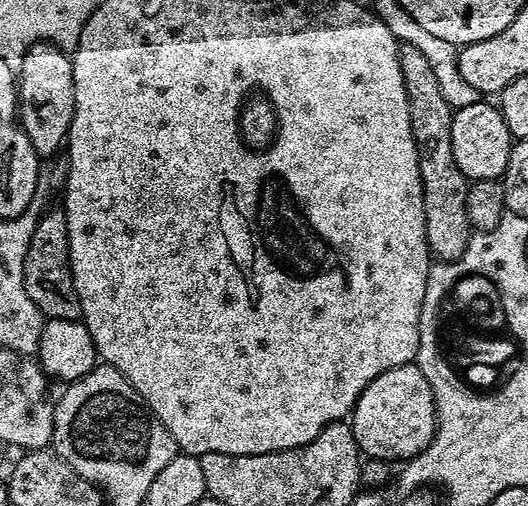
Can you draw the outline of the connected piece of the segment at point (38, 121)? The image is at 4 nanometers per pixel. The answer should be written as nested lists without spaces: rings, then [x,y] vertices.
[[[50,42],[28,48],[16,70],[18,116],[22,131],[43,159],[54,158],[67,145],[74,115],[74,63],[67,51]]]

